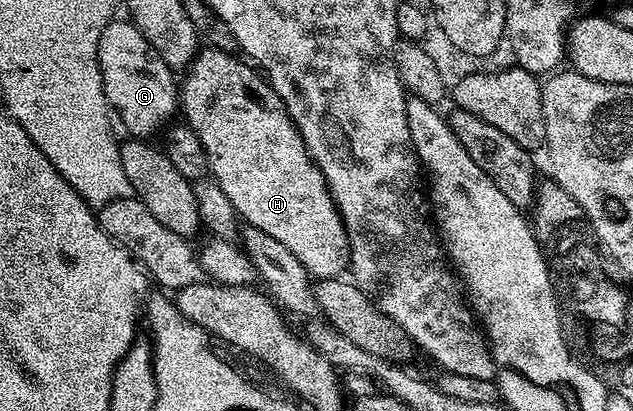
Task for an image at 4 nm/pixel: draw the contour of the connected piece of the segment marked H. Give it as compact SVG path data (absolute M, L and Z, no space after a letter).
M213 46L203 47L190 63L190 67L185 69L183 76L186 77L183 80L181 77L180 80L180 112L186 115L183 116L185 123L189 124L191 130L200 138L202 149L206 152L209 175L220 186L220 190L224 190L224 194L228 194L228 202L232 202L239 217L249 227L264 230L264 234L272 234L272 238L276 238L276 242L288 246L288 250L292 250L292 254L296 254L296 258L300 258L302 265L310 271L311 277L318 280L327 280L333 276L341 277L347 271L350 263L350 240L346 237L346 227L342 221L342 215L338 213L338 207L334 205L334 199L330 193L330 187L326 184L324 174L314 164L309 150L306 149L306 144L302 141L302 135L298 133L298 127L292 122L284 102L276 94L276 90L270 85L269 80L257 67L251 66L245 59L229 52L223 52L222 49Z

